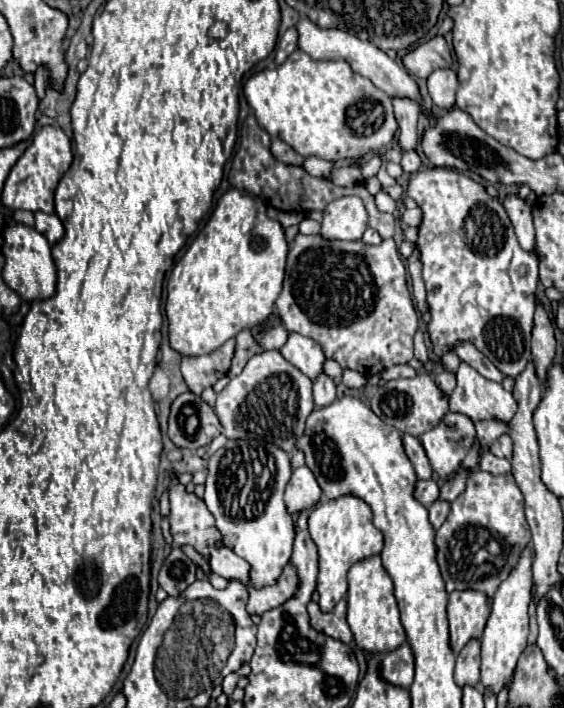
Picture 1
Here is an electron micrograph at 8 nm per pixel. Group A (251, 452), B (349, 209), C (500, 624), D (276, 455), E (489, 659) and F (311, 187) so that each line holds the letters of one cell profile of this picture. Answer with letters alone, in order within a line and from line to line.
A D
B
C E
F

